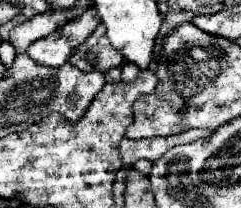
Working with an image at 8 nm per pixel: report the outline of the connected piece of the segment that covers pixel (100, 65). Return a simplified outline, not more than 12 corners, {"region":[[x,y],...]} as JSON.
{"region":[[103,24],[69,62],[83,72],[121,66]]}

